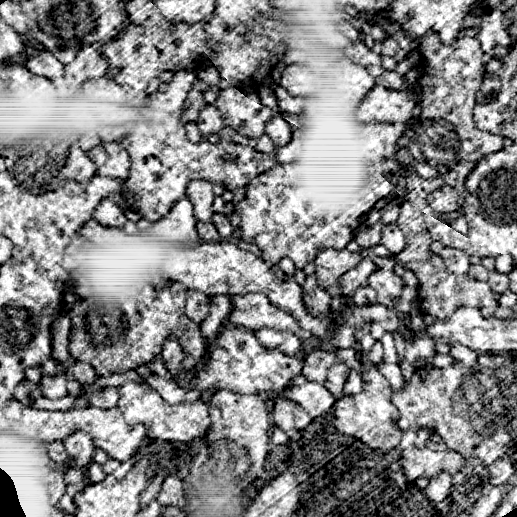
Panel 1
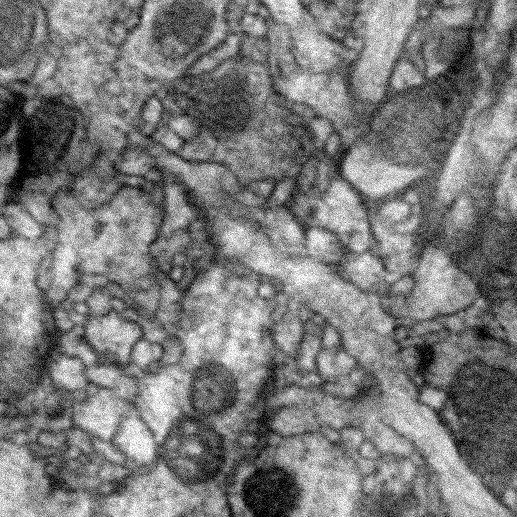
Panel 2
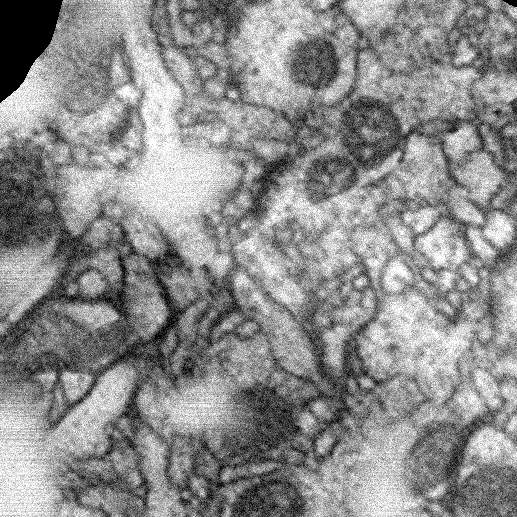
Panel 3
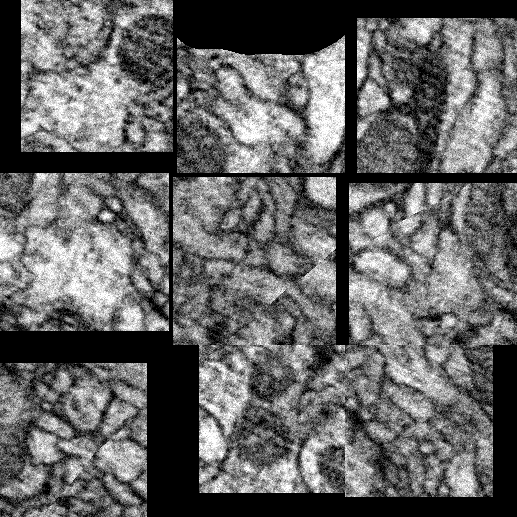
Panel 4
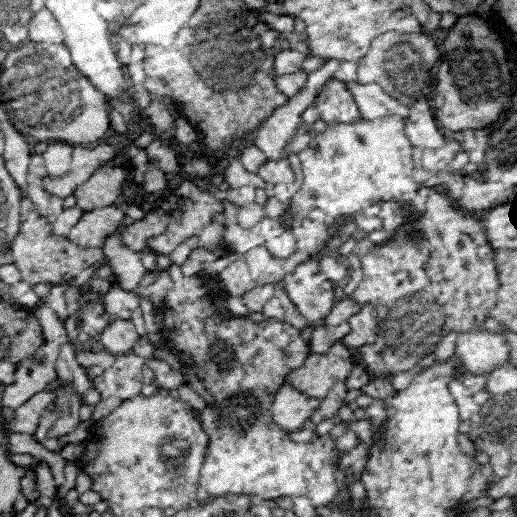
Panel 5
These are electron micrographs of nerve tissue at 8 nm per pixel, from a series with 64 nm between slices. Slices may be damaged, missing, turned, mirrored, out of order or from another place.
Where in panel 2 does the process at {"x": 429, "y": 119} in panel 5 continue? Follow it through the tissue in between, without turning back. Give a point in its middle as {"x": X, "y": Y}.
{"x": 40, "y": 207}

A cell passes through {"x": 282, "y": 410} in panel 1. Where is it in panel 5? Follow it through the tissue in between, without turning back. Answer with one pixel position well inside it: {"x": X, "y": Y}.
{"x": 57, "y": 158}

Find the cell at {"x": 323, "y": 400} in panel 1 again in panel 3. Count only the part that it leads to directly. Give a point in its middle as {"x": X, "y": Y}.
{"x": 106, "y": 260}

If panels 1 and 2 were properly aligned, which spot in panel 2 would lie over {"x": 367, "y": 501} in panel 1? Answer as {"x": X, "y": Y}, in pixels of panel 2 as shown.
{"x": 510, "y": 241}

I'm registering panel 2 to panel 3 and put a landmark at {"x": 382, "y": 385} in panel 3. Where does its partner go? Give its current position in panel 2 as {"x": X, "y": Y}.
{"x": 120, "y": 185}

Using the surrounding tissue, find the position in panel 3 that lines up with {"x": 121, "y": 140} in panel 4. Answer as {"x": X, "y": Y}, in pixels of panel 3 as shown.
{"x": 339, "y": 446}

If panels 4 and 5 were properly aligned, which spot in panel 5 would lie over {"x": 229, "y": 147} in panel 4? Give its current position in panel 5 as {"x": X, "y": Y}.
{"x": 185, "y": 45}

